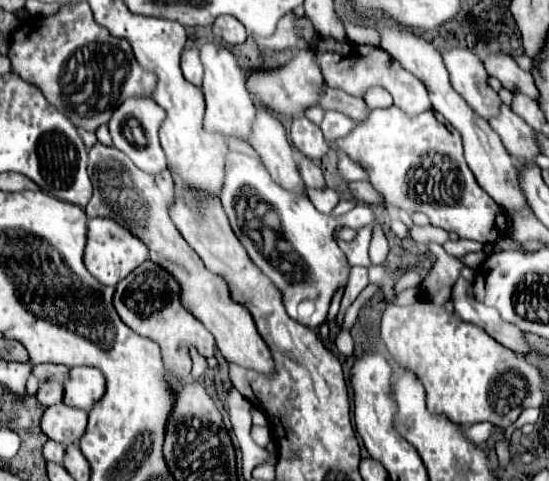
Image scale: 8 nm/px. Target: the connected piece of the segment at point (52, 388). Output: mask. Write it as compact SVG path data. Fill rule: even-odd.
M52 377L52 379L46 379L46 381L40 385L36 397L40 399L40 403L42 403L44 407L50 407L50 405L60 403L60 401L62 401L62 383L60 383L58 379L54 379L54 377Z

